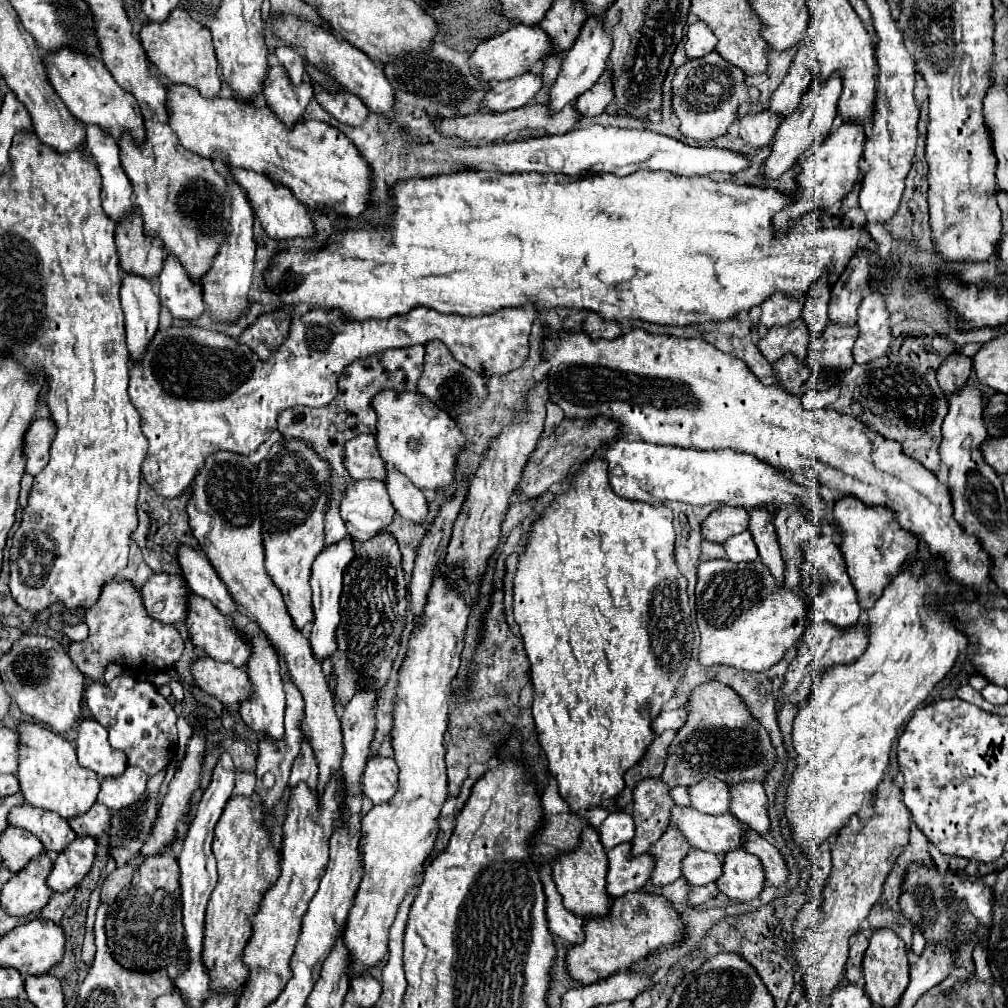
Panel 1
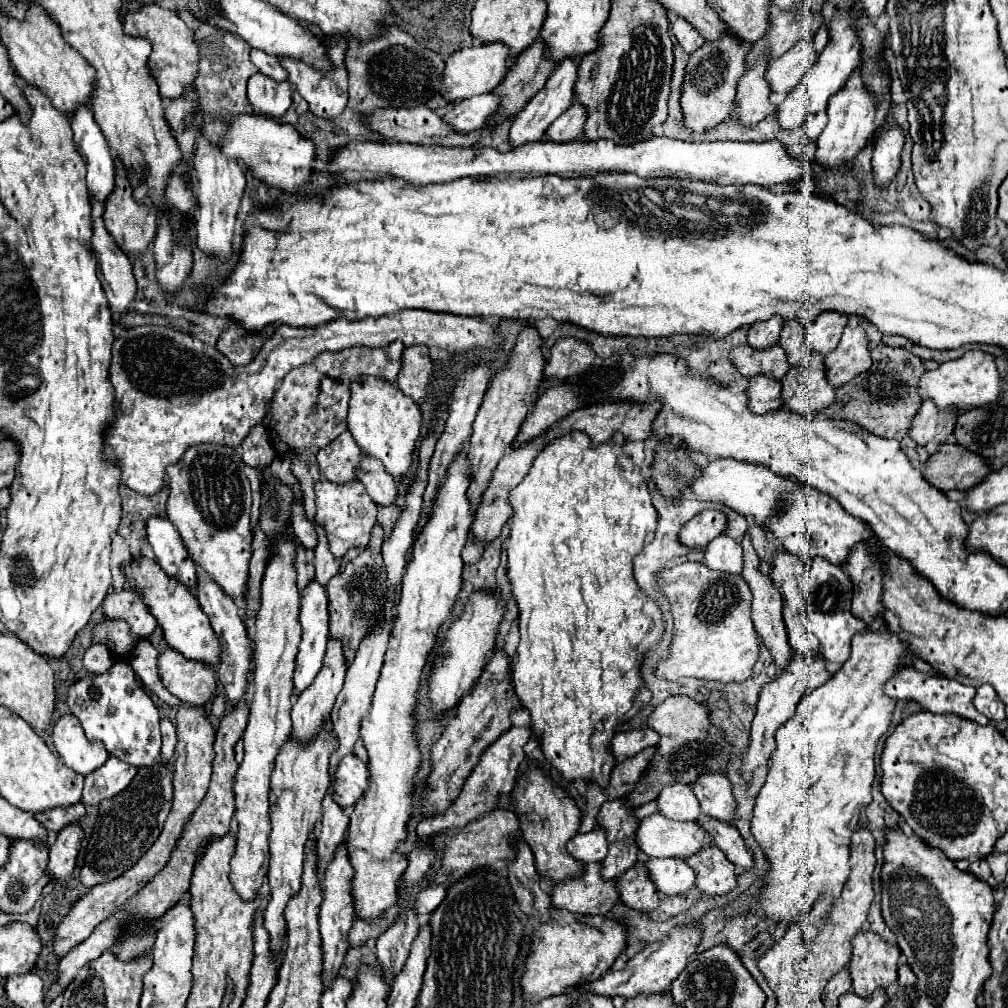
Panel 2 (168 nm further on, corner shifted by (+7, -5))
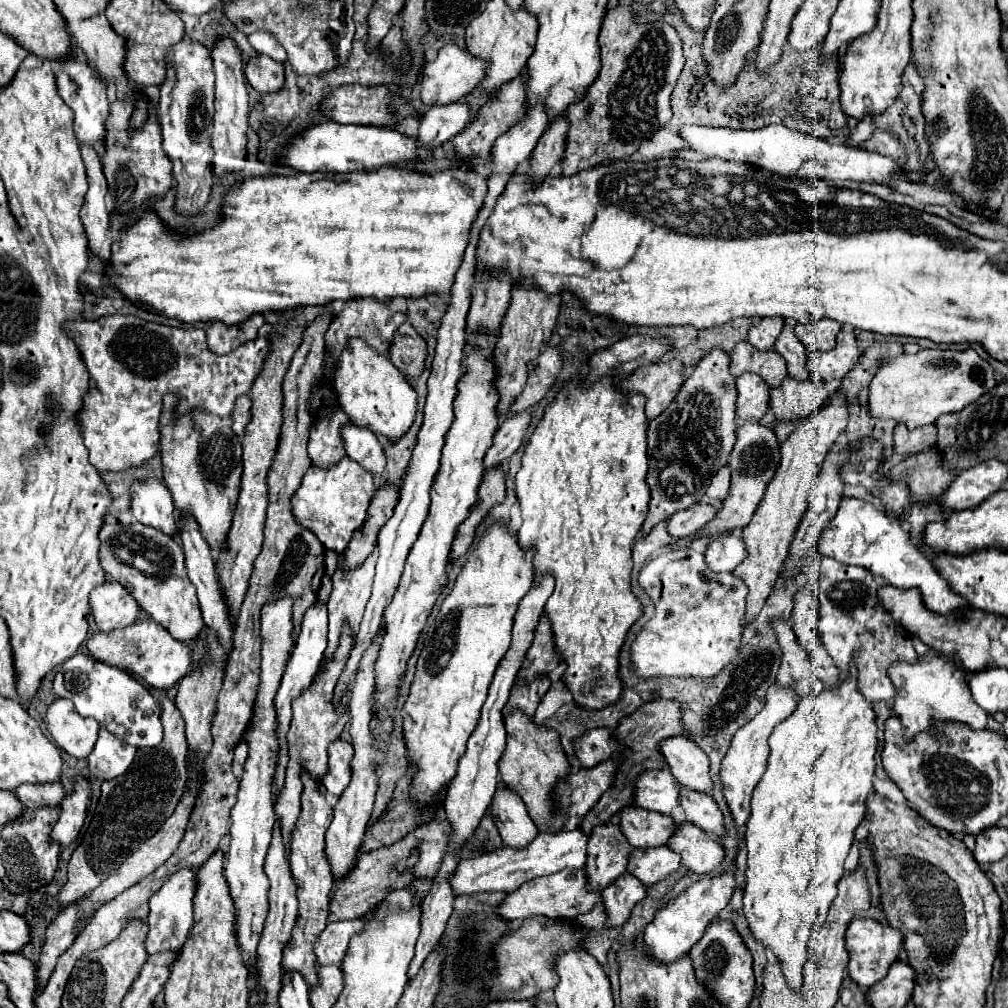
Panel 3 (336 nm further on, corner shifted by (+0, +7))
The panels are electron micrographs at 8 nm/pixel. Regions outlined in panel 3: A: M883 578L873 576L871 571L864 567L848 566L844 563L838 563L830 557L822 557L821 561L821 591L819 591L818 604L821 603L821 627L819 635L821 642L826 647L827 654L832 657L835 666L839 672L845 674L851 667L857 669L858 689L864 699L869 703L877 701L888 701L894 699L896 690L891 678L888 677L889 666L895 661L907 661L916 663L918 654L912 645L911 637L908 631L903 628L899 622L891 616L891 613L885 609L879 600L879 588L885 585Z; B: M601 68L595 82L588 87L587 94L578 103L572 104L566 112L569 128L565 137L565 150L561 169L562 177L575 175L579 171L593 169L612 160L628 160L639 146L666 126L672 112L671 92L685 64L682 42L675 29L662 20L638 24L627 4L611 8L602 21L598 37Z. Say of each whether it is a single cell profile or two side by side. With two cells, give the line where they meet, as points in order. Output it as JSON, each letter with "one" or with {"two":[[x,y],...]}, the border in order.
{"A":"one","B":"one"}

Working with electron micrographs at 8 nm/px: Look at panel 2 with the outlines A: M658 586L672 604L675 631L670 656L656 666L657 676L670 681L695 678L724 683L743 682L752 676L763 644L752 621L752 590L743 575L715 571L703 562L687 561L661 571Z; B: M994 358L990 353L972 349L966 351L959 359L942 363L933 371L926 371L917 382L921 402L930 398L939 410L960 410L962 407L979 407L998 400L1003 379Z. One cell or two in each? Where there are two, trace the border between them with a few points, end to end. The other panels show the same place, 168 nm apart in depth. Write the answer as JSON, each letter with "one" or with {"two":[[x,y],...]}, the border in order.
{"A":"one","B":"one"}

